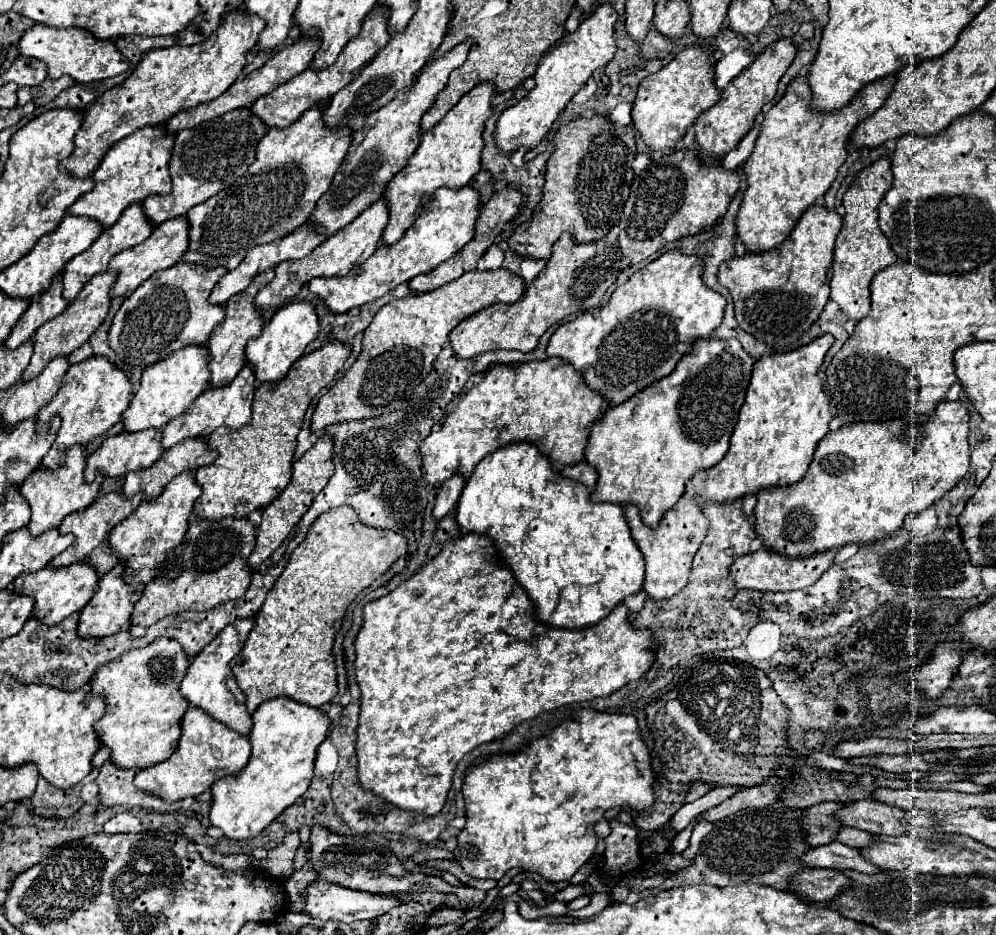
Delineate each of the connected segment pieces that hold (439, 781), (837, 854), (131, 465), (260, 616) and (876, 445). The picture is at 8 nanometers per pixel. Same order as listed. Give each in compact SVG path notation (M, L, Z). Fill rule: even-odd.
M465 535L461 539L449 541L437 557L433 557L427 565L423 565L415 575L411 575L407 581L399 583L397 589L393 589L389 595L375 599L363 607L363 625L355 637L355 677L357 685L361 689L361 711L359 711L359 725L357 725L357 777L359 785L365 791L371 791L375 797L383 799L385 803L391 803L403 811L415 811L419 815L437 815L443 809L443 803L447 799L447 793L451 789L453 773L459 765L459 761L473 749L477 749L481 743L489 743L495 739L501 739L509 735L517 725L535 719L541 713L555 711L563 705L591 701L595 697L607 697L613 691L621 689L625 683L635 681L643 677L651 663L653 663L653 637L647 629L635 631L627 619L627 607L621 603L617 605L609 617L605 617L601 623L585 629L555 629L543 623L537 623L533 619L531 601L527 593L521 589L521 585L513 579L513 573L505 569L495 557L495 549L489 543L485 535Z
M829 843L815 847L809 851L809 855L803 855L803 863L807 867L823 867L823 869L857 869L861 873L873 873L883 871L881 867L867 863L859 849L843 845L843 843Z
M149 429L149 431L139 431L139 433L119 433L115 437L109 437L103 441L103 445L87 459L85 467L85 479L91 483L97 475L103 477L125 477L131 471L139 469L149 469L155 465L155 461L161 457L163 447L161 447L161 429Z
M351 507L331 509L331 511L323 513L321 517L317 517L317 521L313 521L313 525L307 531L307 537L291 553L285 571L279 575L279 579L275 581L275 587L271 587L269 595L265 597L265 603L261 605L259 613L255 615L255 627L251 629L241 653L235 655L235 659L229 663L231 671L233 671L235 679L237 679L237 685L241 687L241 691L247 697L247 711L249 713L253 713L261 703L265 703L269 699L277 699L277 697L291 697L297 703L305 703L305 705L311 705L311 707L321 707L323 703L329 703L337 695L337 677L335 677L335 661L333 661L333 655L331 655L331 647L333 647L333 637L335 637L335 633L337 633L337 629L341 625L341 619L343 619L345 611L347 611L347 605L355 599L357 593L361 593L365 587L369 587L379 575L383 575L405 553L407 553L407 539L403 535L393 533L393 531L377 531L373 527L367 527L367 525L359 523L359 519L357 519L357 515L355 515L355 511Z
M943 399L935 413L931 417L915 417L915 419L895 419L895 421L885 421L885 423L851 423L851 425L843 425L839 431L835 433L827 433L825 439L821 439L817 451L815 451L815 459L809 465L809 471L805 475L805 479L801 479L797 485L789 485L789 487L771 487L765 489L757 495L757 505L755 505L755 533L757 537L763 539L763 547L765 549L773 549L779 555L785 555L789 559L797 559L797 557L809 557L815 553L823 553L829 549L839 549L843 545L867 545L867 543L877 543L885 537L889 537L893 531L901 529L905 519L909 515L921 513L925 509L929 509L933 503L937 503L939 499L943 499L967 473L969 469L969 443L967 443L967 431L969 431L969 411L965 407L965 403L961 401L947 401Z

